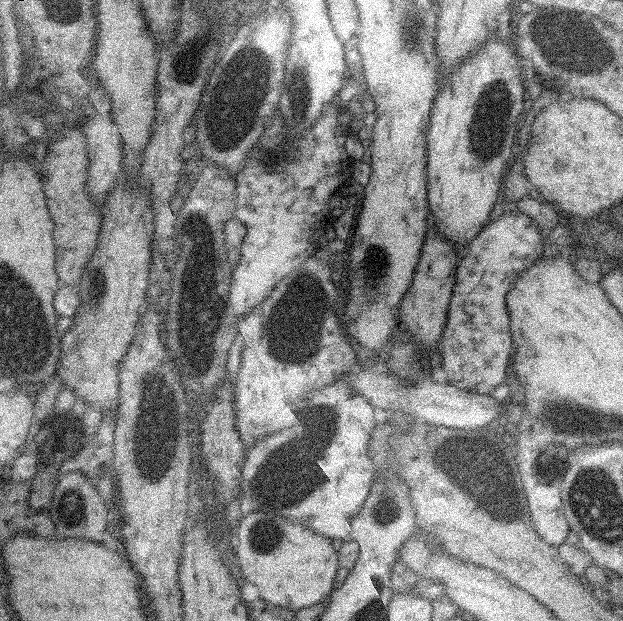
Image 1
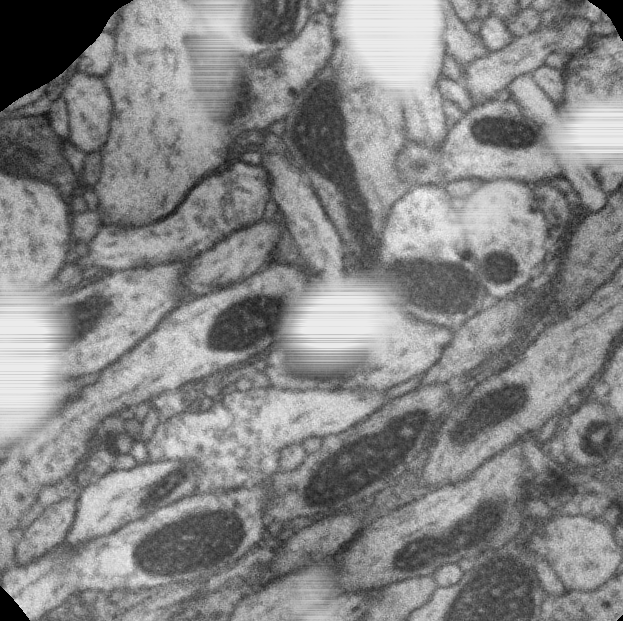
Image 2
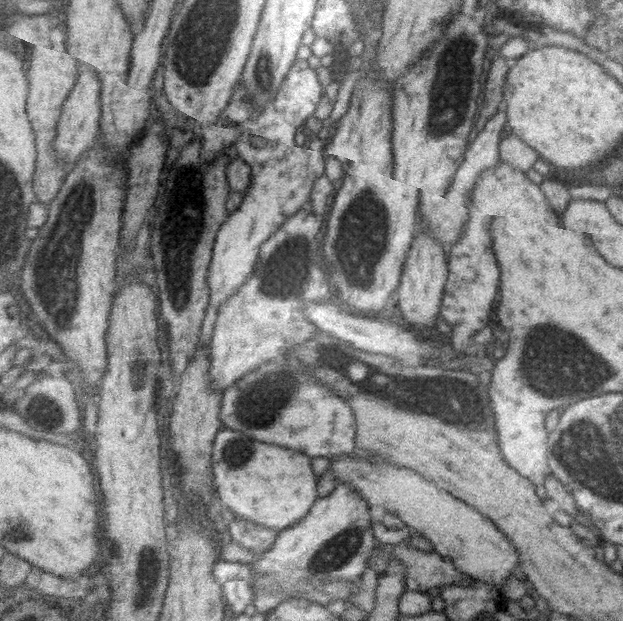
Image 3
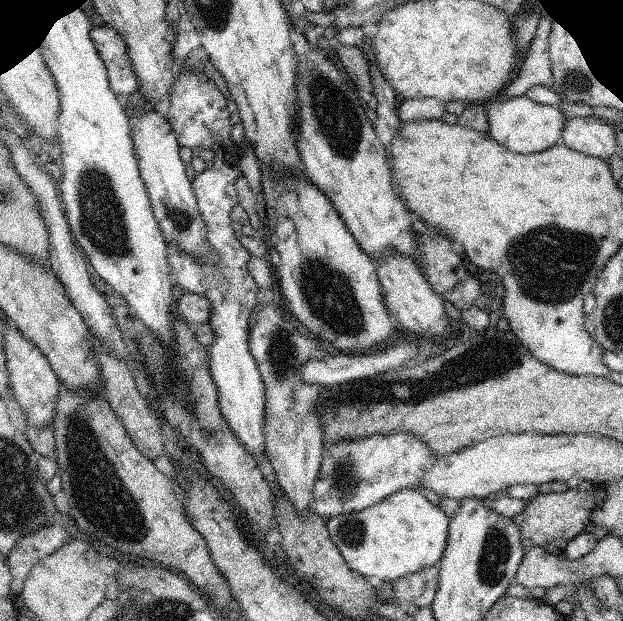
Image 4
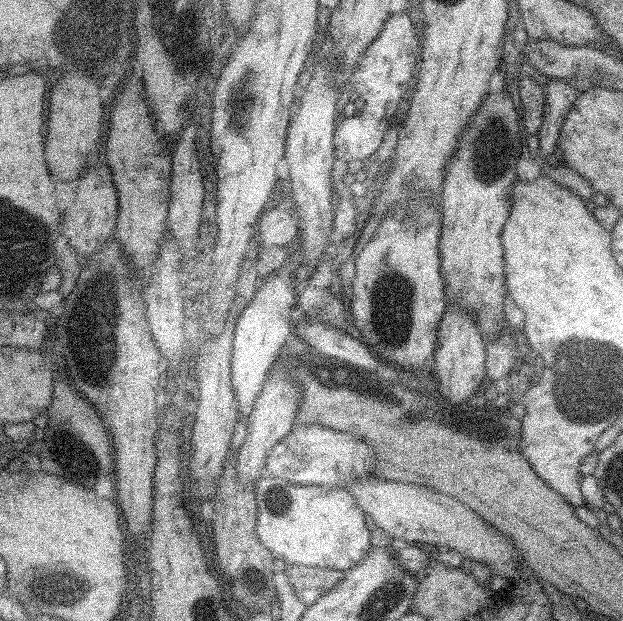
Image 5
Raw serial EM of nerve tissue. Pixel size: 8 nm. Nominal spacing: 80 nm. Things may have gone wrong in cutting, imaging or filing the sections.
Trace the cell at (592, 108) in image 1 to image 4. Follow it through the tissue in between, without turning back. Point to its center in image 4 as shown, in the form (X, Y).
(453, 49)

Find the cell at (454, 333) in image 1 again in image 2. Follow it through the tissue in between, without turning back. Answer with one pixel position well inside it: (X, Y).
(215, 205)

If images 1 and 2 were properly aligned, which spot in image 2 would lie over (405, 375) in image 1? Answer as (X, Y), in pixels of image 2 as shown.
(293, 238)

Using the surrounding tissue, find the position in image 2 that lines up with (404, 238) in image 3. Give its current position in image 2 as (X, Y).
(229, 285)

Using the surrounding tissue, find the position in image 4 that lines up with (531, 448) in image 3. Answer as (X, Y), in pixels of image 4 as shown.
(585, 347)

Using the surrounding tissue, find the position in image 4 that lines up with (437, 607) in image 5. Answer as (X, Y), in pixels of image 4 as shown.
(541, 537)

